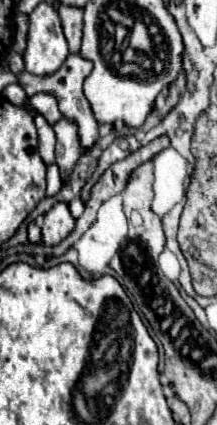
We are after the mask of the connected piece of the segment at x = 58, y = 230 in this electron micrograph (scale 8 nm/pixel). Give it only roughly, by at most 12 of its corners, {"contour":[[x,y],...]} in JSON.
{"contour":[[65,202],[43,222],[43,244],[57,246],[75,228]]}

